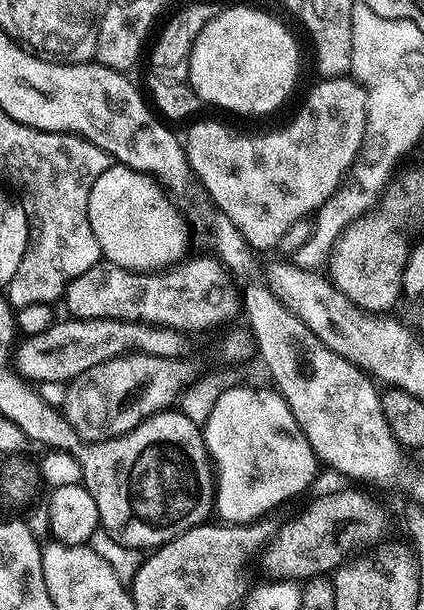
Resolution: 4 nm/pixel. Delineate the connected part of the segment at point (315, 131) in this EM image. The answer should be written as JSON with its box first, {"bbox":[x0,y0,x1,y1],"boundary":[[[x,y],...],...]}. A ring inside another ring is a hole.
{"bbox":[183,77,369,252],"boundary":[[[325,77],[317,82],[321,83],[310,89],[297,116],[278,131],[269,131],[266,135],[236,135],[231,128],[205,119],[202,123],[190,122],[189,132],[183,135],[185,156],[196,182],[198,179],[205,186],[204,194],[213,206],[231,217],[231,225],[243,233],[254,252],[272,252],[291,225],[308,220],[320,209],[337,192],[363,145],[369,92],[352,77]]]}

